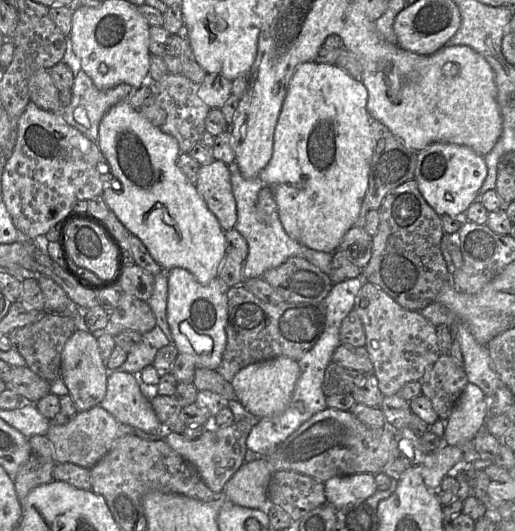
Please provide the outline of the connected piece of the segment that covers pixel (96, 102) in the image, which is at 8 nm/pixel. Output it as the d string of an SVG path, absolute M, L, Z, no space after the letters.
M80 69L78 73L74 75L74 84L72 87L72 97L70 103L61 107L58 111L51 111L56 115L62 117L69 125L78 129L88 138L93 141L98 141L99 136L99 124L105 113L118 102L124 101L129 103L136 109L139 109L144 100L152 95L151 84L155 81L146 81L146 83L140 87L133 87L128 84L118 84L107 90L98 89L91 78Z

